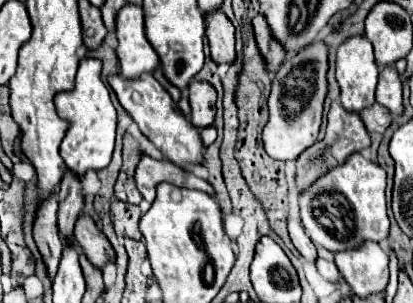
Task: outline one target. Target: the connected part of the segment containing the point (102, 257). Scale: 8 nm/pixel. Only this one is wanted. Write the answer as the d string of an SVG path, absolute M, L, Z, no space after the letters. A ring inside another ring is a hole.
M79 215L73 235L75 235L77 245L83 249L83 253L87 255L93 267L103 269L105 263L115 261L115 251L111 243L107 241L103 231L95 225L95 221L89 215Z

